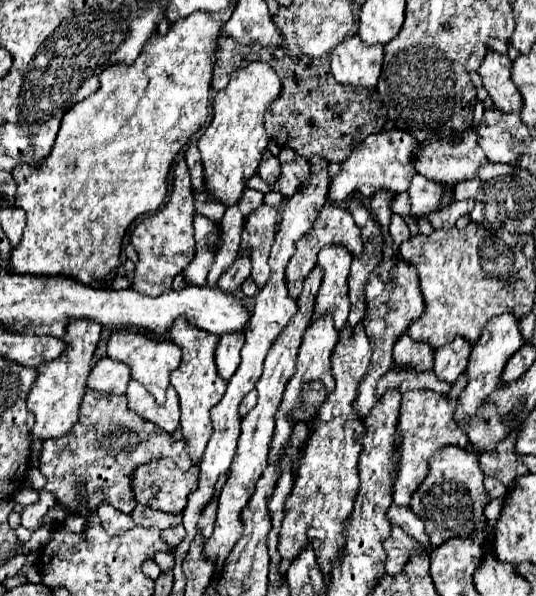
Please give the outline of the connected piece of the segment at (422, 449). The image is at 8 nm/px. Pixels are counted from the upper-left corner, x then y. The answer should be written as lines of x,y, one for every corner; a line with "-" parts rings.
412,390
402,394
402,410
400,410
400,422
398,422
398,438
400,442
396,444
396,478
394,478
394,504
396,506
408,506
412,494
416,488
424,482
428,468
430,468
430,458
446,448
446,446
466,446
466,432
458,426
454,420
454,410
456,410
456,400
446,400
444,396
432,392
432,390

